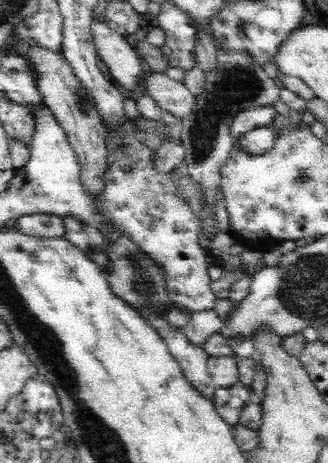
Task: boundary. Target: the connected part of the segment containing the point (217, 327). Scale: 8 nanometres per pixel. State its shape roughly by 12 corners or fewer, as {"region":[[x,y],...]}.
{"region":[[213,310],[195,313],[183,334],[189,344],[221,334],[223,321]]}

